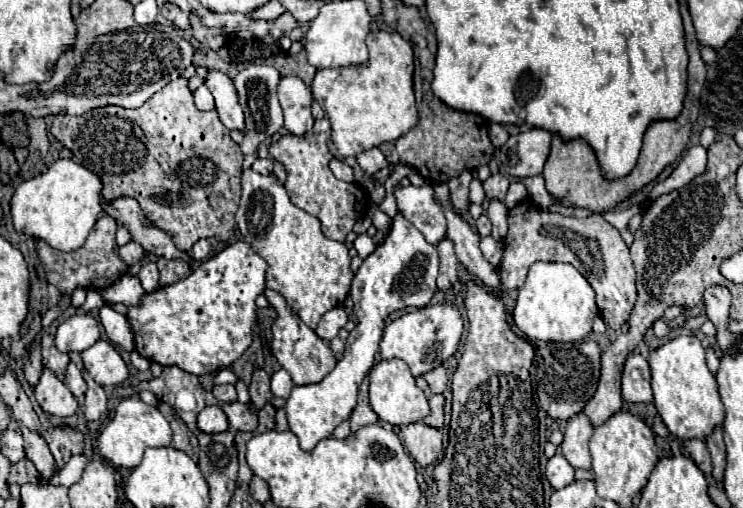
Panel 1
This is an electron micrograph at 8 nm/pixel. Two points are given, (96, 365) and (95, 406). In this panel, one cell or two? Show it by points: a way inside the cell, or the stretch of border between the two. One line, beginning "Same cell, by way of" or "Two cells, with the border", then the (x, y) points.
Two cells, with the border (80, 362), (84, 364), (91, 378), (99, 386), (107, 389)

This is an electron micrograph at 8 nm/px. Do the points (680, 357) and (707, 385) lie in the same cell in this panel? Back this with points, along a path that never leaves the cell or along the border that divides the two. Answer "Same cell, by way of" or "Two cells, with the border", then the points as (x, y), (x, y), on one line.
Same cell, by way of (701, 381)

